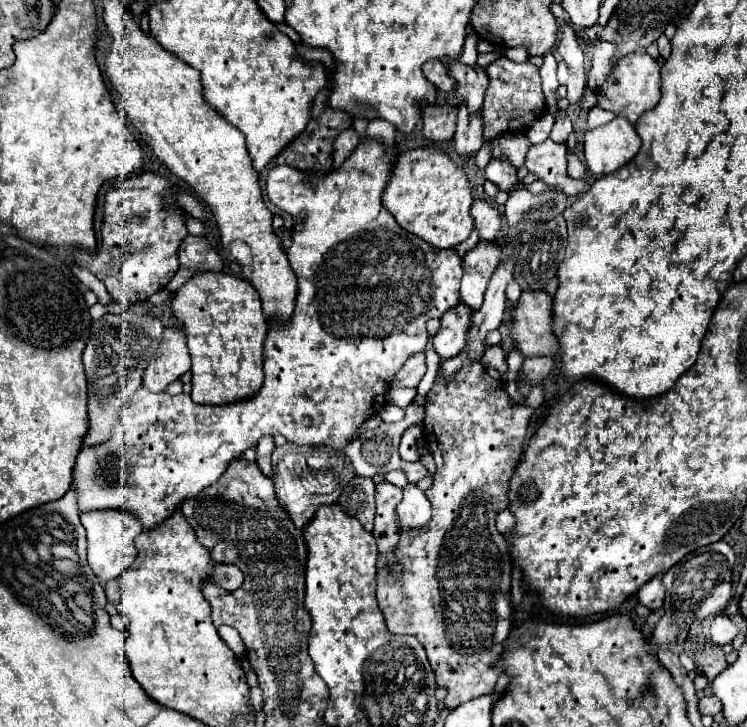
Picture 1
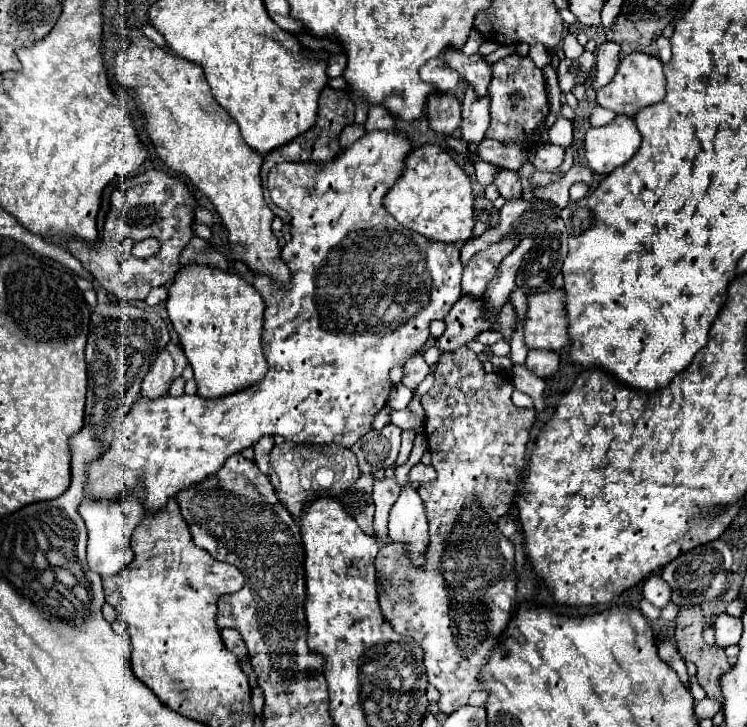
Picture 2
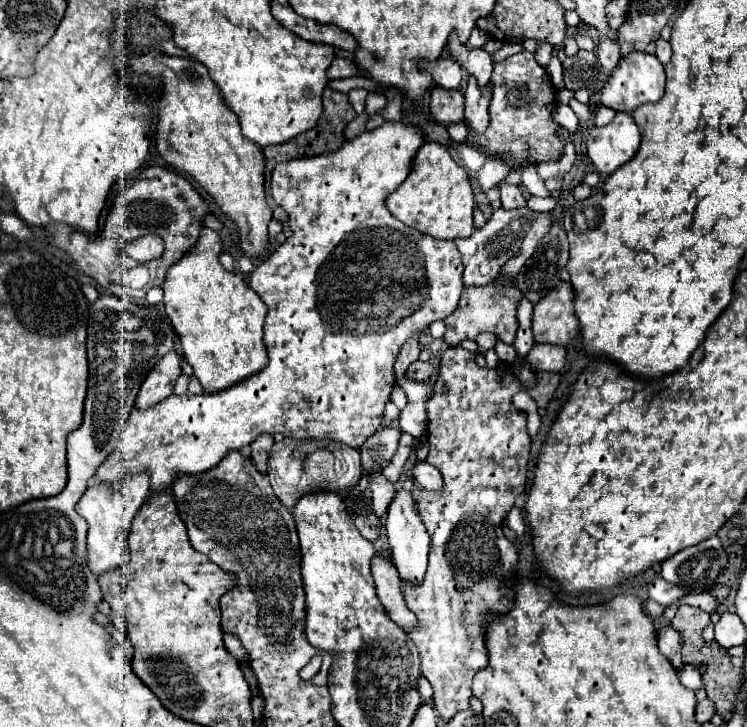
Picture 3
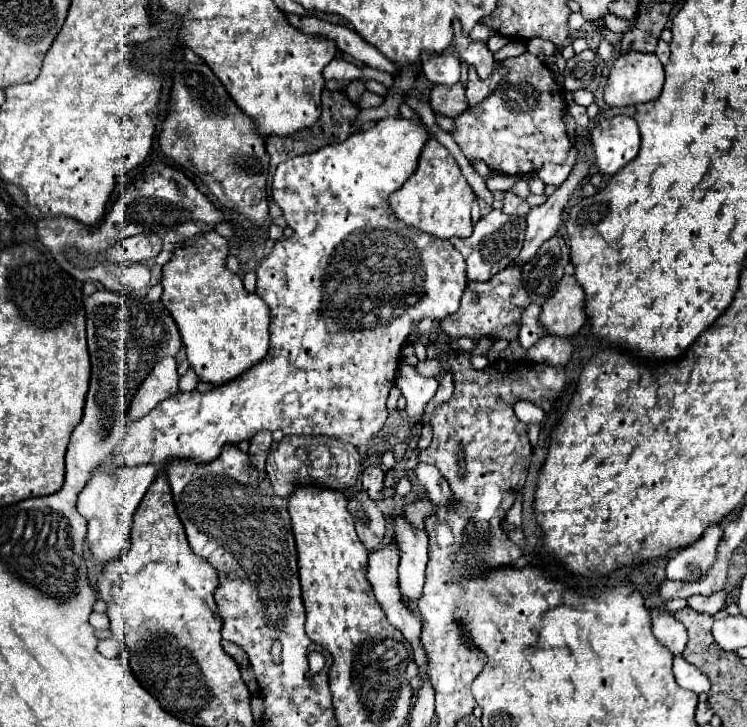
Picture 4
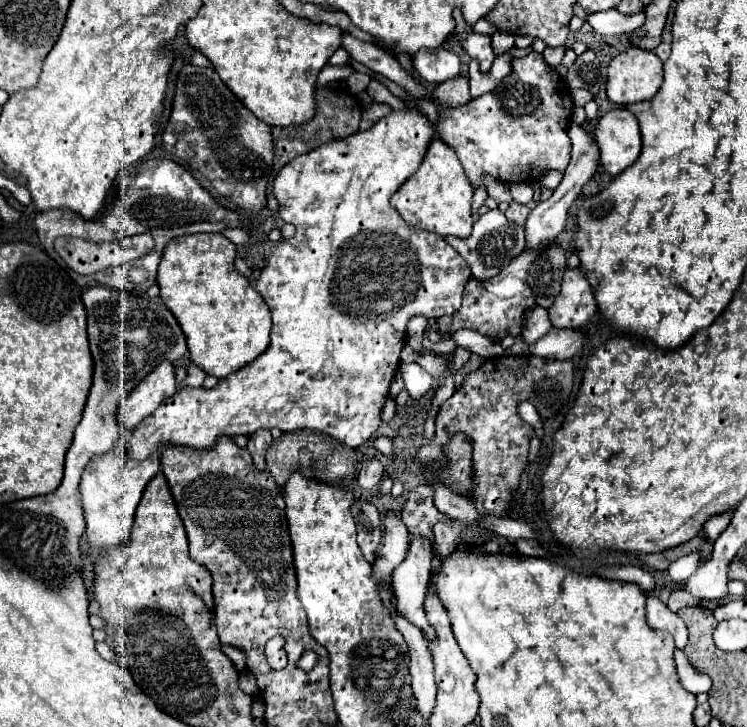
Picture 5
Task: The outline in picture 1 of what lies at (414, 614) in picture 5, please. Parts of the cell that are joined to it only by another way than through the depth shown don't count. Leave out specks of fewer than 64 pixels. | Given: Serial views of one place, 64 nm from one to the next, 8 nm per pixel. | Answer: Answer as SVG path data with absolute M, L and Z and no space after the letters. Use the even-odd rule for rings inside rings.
M416 484L404 486L404 498L396 506L396 518L400 532L412 528L424 528L430 520L430 502Z

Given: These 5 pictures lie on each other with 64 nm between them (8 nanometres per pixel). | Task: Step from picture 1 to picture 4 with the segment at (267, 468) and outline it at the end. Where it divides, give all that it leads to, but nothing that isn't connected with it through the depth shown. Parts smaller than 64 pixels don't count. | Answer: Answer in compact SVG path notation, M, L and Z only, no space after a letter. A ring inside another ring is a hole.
M268 430L258 432L258 434L250 440L250 450L248 450L248 454L250 454L252 464L254 464L260 472L264 470L264 460L266 460L266 456L268 456L270 444L272 444L272 432L268 432Z

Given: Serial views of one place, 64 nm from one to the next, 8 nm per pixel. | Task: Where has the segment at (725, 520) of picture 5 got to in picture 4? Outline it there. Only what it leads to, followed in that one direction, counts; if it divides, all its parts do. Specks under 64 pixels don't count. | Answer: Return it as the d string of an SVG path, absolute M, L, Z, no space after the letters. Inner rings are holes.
M712 524L696 544L678 550L666 564L666 576L670 580L692 580L702 576L716 558L716 546L722 538L724 526Z

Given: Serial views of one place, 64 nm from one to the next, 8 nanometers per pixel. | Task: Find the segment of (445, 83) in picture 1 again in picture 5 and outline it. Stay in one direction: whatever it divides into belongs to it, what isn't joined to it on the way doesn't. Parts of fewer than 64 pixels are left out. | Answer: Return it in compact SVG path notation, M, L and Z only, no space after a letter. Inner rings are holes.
M446 48L418 50L416 56L412 56L412 66L430 84L442 84L460 72L458 56Z

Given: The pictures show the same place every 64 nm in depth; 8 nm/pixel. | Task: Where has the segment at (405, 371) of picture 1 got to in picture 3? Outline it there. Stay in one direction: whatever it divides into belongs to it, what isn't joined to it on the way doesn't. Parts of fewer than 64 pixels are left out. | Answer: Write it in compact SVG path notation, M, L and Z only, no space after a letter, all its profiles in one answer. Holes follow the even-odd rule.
M416 360L414 364L410 364L406 376L412 378L412 380L428 380L428 378L432 378L436 372L438 372L438 368L436 368L432 362Z

